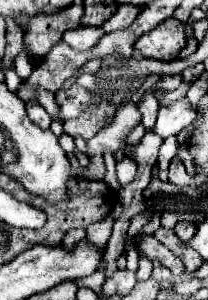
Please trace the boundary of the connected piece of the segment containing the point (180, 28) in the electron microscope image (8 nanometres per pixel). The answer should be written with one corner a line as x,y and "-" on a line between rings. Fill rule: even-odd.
176,18
164,20
162,24
158,24
158,28
142,34
134,48
140,50
146,58
174,60
186,48
184,24

